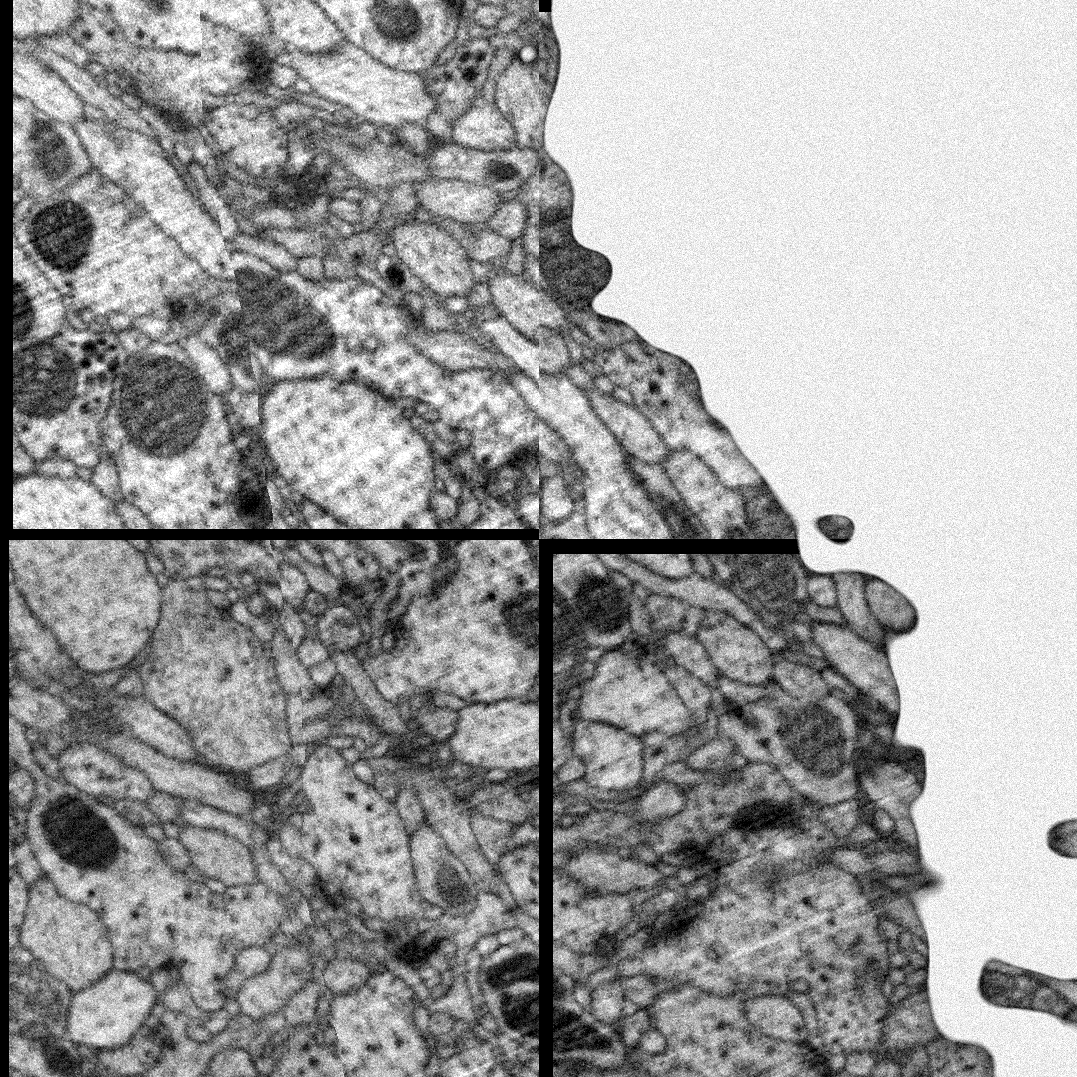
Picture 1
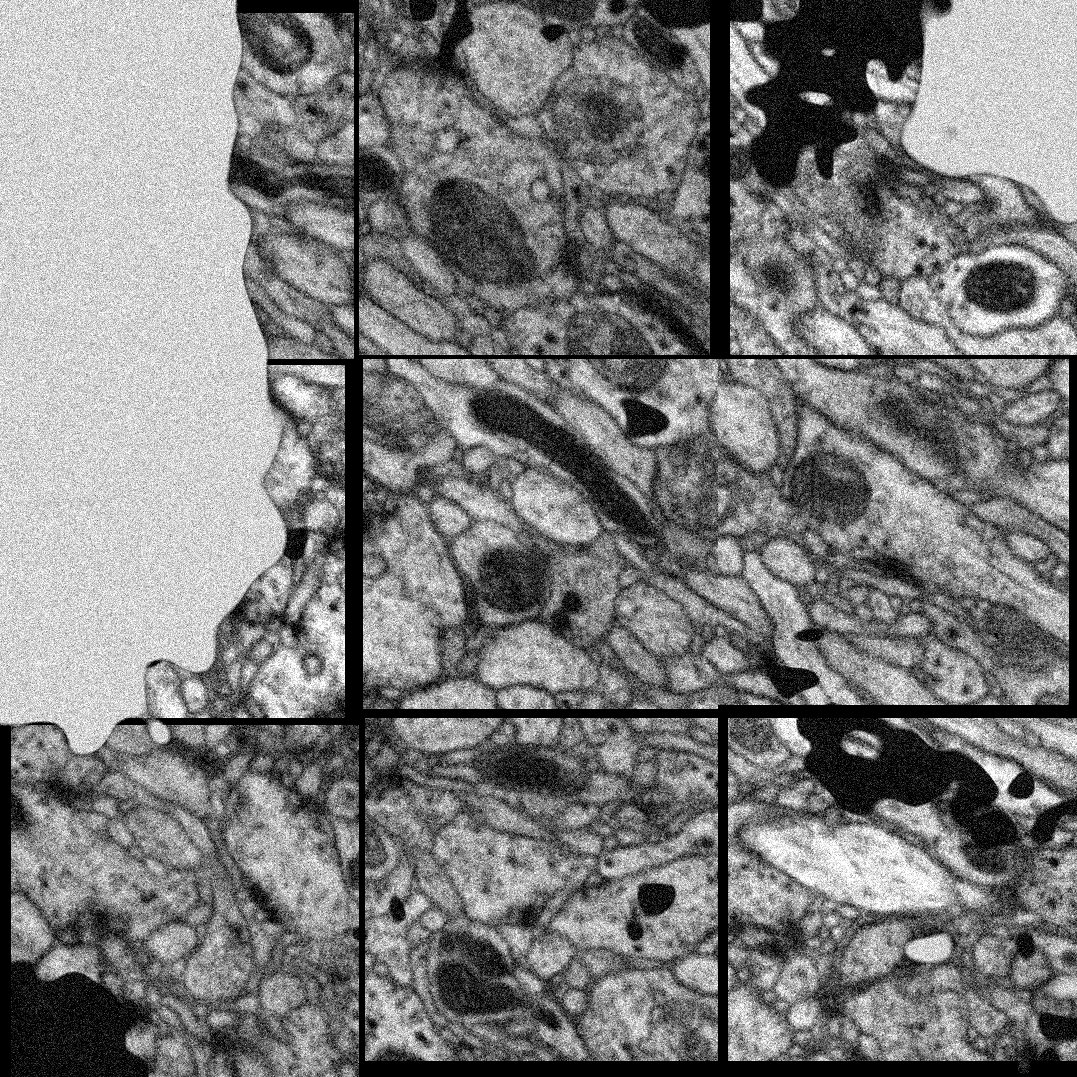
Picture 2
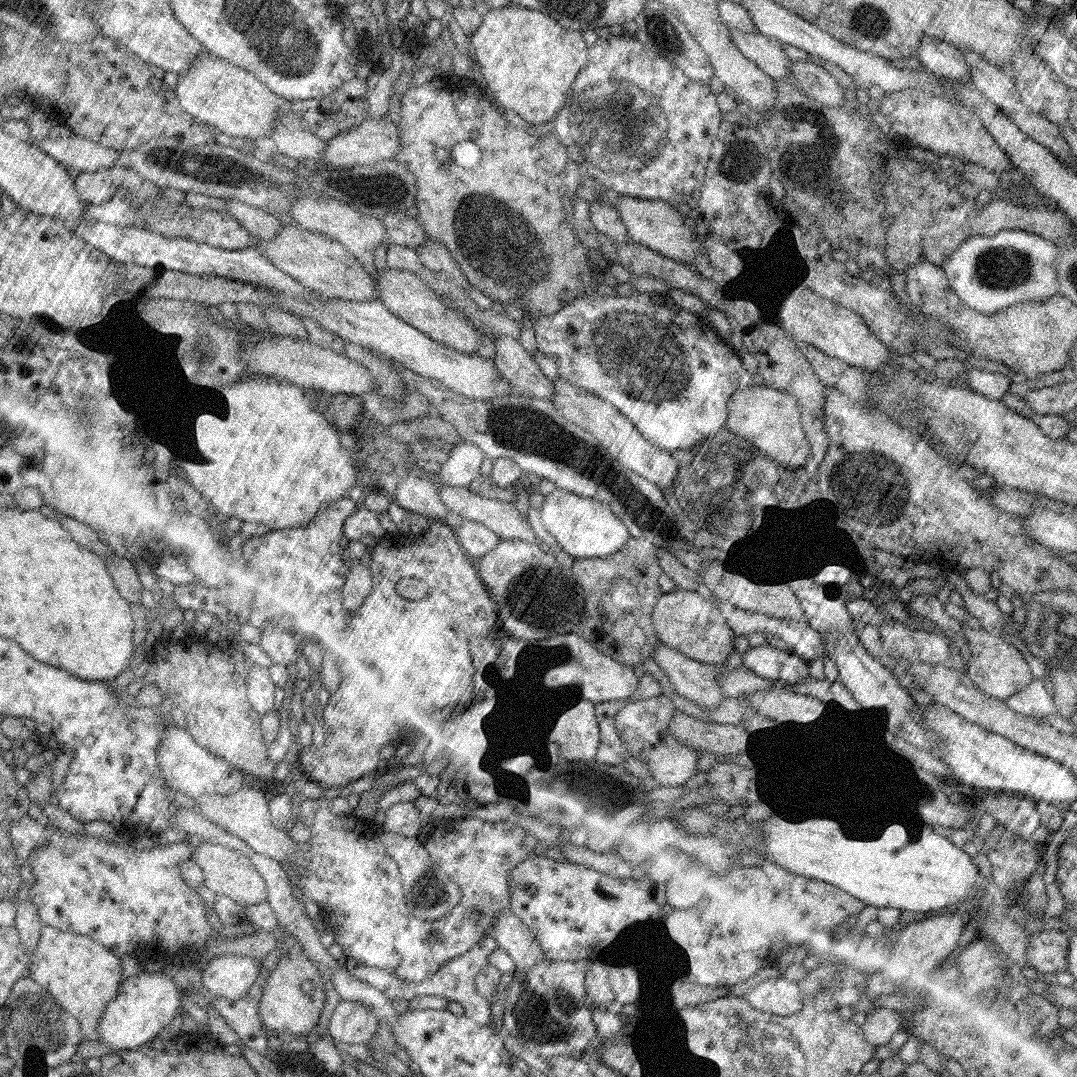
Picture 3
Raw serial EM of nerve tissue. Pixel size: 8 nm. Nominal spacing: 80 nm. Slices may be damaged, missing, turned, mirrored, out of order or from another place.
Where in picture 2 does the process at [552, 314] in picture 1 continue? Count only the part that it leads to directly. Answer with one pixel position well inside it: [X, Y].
[428, 265]

